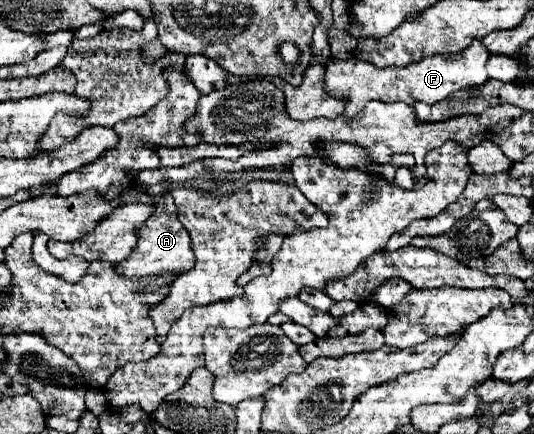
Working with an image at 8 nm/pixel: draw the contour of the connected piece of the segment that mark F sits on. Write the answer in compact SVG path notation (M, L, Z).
M481 38L469 46L469 50L463 50L461 54L435 54L427 56L421 62L413 62L405 68L377 68L371 62L363 62L357 58L349 60L329 60L327 62L327 72L325 72L325 90L333 96L347 98L347 108L345 116L357 116L367 102L371 100L381 100L381 102L425 102L425 104L437 104L445 100L449 94L461 90L461 88L471 88L487 82L487 72L485 72L485 62L489 58L489 52L485 46L481 46Z

